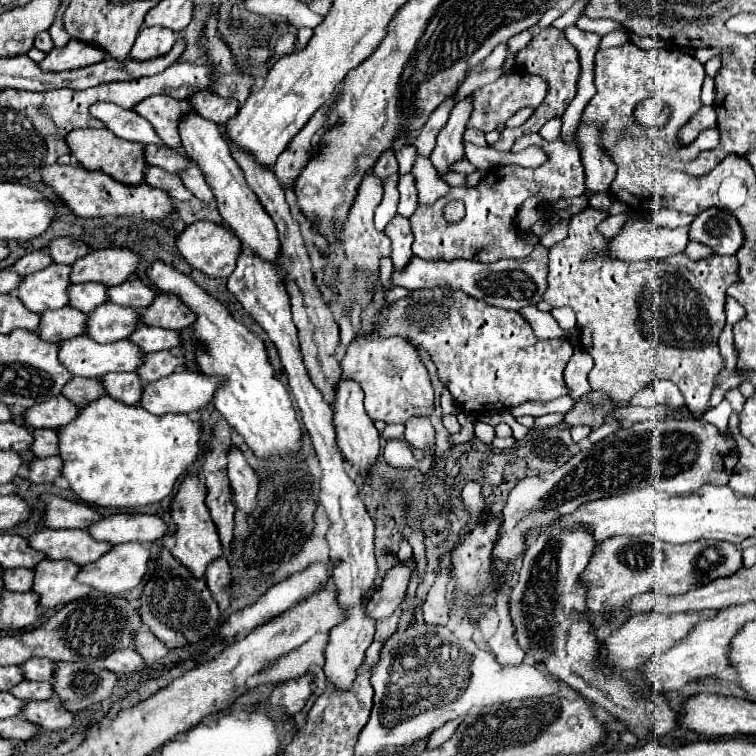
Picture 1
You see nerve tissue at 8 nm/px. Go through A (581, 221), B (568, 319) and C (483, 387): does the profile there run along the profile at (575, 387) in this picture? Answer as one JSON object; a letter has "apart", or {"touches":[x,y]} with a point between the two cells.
{"A":{"touches":[592,365]},"B":"apart","C":{"touches":[563,373]}}

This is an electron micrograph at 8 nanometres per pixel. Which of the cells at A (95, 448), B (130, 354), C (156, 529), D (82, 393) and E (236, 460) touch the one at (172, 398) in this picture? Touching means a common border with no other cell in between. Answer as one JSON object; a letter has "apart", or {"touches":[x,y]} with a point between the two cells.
{"A":{"touches":[161,414]},"B":"apart","C":"apart","D":"apart","E":"apart"}

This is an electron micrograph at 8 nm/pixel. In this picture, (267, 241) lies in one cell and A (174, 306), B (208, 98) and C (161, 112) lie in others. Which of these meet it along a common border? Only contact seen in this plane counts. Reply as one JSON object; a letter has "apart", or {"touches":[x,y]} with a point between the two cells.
{"A":"apart","B":{"touches":[209,119]},"C":{"touches":[178,128]}}

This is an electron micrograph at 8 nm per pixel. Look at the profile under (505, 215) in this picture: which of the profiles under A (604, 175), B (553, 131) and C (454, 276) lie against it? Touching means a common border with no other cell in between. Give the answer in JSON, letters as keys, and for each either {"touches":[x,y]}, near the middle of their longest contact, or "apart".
{"A":{"touches":[581,162]},"B":{"touches":[546,138]},"C":{"touches":[476,261]}}

